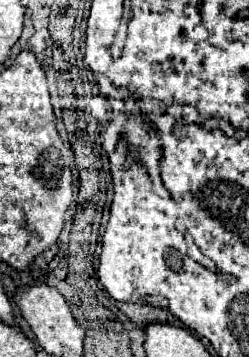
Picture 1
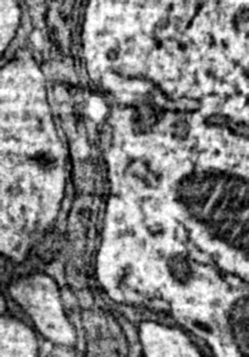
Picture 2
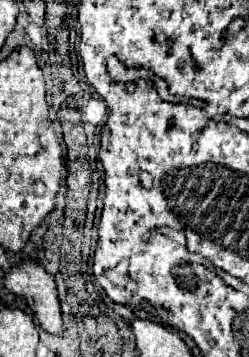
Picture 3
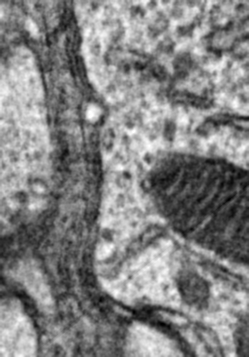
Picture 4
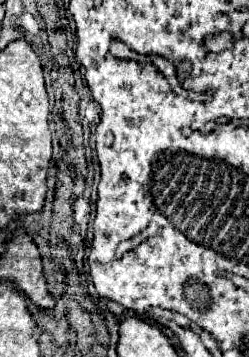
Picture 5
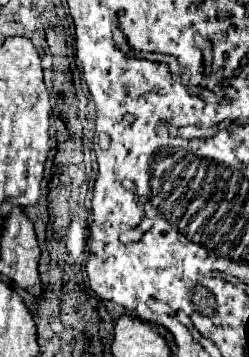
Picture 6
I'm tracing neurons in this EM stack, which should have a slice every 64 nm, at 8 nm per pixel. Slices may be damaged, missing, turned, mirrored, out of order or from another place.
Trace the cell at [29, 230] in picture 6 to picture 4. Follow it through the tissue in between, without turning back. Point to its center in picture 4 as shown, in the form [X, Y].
[27, 272]

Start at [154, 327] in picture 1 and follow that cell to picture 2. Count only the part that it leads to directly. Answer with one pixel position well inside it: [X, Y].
[173, 356]

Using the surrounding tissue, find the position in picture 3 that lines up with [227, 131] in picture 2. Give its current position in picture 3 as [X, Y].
[227, 131]

